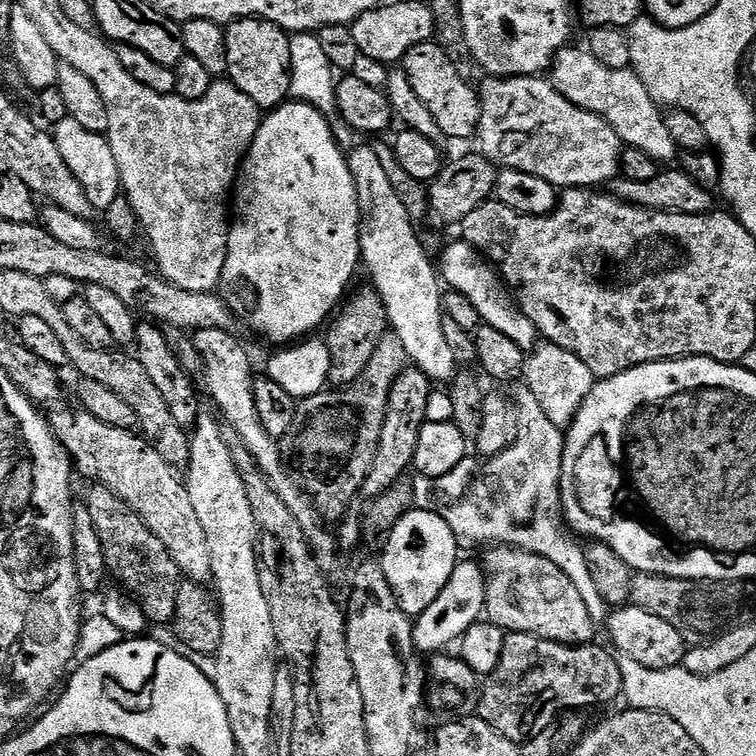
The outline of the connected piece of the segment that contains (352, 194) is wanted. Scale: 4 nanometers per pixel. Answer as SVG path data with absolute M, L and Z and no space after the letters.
M285 102L280 107L271 109L261 119L260 129L254 138L252 147L242 157L240 171L234 185L234 215L230 220L226 266L222 266L222 278L220 279L218 295L224 299L228 309L236 315L237 321L243 327L245 324L250 331L257 332L258 335L265 336L268 340L273 340L276 346L284 346L289 342L299 341L301 338L315 333L312 331L320 323L323 325L337 311L338 305L346 296L344 287L351 282L356 267L359 269L361 264L360 203L354 186L354 178L350 174L345 149L340 147L340 143L334 138L332 127L322 118L322 114L318 114L318 110L314 110L314 106L299 102Z

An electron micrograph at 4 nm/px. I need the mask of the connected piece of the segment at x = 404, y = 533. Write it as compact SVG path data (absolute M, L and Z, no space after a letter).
M413 510L394 526L388 545L382 550L386 582L398 598L400 608L409 618L420 616L442 594L442 586L450 582L458 563L458 545L450 526L436 514Z

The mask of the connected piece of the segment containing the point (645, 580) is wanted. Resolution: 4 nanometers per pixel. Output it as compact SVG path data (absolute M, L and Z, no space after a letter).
M636 572L630 586L631 607L646 610L674 626L686 642L707 642L743 624L753 623L749 585L742 580L687 580Z

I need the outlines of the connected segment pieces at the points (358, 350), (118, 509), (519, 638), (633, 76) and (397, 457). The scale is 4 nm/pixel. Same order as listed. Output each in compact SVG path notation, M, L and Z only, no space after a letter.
M365 286L361 292L356 292L351 296L352 293L347 297L343 307L335 313L331 323L327 325L329 328L326 343L330 350L328 382L333 389L345 388L346 385L353 384L360 377L362 370L366 370L366 365L370 362L370 357L373 356L378 342L390 331L386 306L375 288Z
M93 483L86 497L90 510L90 518L94 521L94 530L102 542L102 558L106 558L108 576L116 579L121 589L139 604L142 614L148 619L149 625L171 625L176 619L176 603L182 577L178 566L174 566L174 558L170 558L170 550L162 546L158 538L108 488Z
M521 632L507 633L502 646L502 658L498 658L498 666L494 666L494 670L483 681L480 690L479 719L487 722L498 734L524 744L533 736L540 736L549 731L557 717L569 710L592 708L595 704L612 704L616 699L619 701L622 696L622 670L618 670L618 659L607 647L596 647L595 643L559 644Z
M569 46L557 52L552 59L550 82L558 94L562 94L562 98L582 110L590 110L601 116L612 127L614 134L618 134L621 145L642 150L657 162L678 156L676 143L666 130L664 112L650 98L646 86L631 67L610 70L610 66L602 66L602 62L598 62L598 58L583 47Z
M415 366L409 367L394 382L388 398L388 409L382 426L382 438L378 442L378 450L374 454L374 462L370 466L370 474L366 474L366 482L360 488L360 496L365 501L377 500L382 493L390 490L394 482L398 482L412 468L414 446L418 446L418 434L426 422L426 402L434 391L433 381L422 374Z

